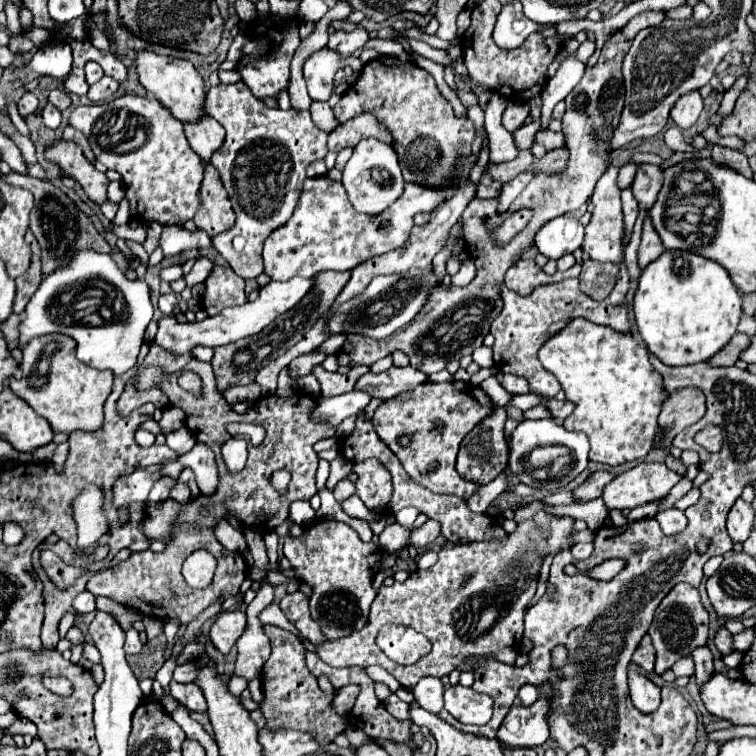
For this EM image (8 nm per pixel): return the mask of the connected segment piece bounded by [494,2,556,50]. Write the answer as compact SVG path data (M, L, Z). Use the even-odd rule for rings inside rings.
M512 2L512 4L506 4L498 16L498 22L494 28L494 42L504 50L518 48L528 34L542 32L546 27L556 27L556 24L534 24L530 18L524 16L522 4Z

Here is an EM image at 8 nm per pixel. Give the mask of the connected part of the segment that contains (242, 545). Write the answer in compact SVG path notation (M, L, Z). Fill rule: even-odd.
M220 520L216 526L214 526L214 532L216 532L216 538L220 540L222 546L226 546L228 550L234 550L234 552L244 552L248 548L246 544L246 538L240 530L232 528L226 520Z

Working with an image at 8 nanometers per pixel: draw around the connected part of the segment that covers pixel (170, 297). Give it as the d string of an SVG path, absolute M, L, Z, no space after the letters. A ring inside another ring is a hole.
M162 294L158 298L158 310L162 314L172 314L174 308L176 308L176 296L174 294Z

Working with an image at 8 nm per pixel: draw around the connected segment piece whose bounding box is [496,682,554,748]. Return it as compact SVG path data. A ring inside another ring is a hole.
M542 682L538 686L538 700L530 706L510 708L496 738L512 748L534 748L544 744L550 736L552 700L554 686Z

